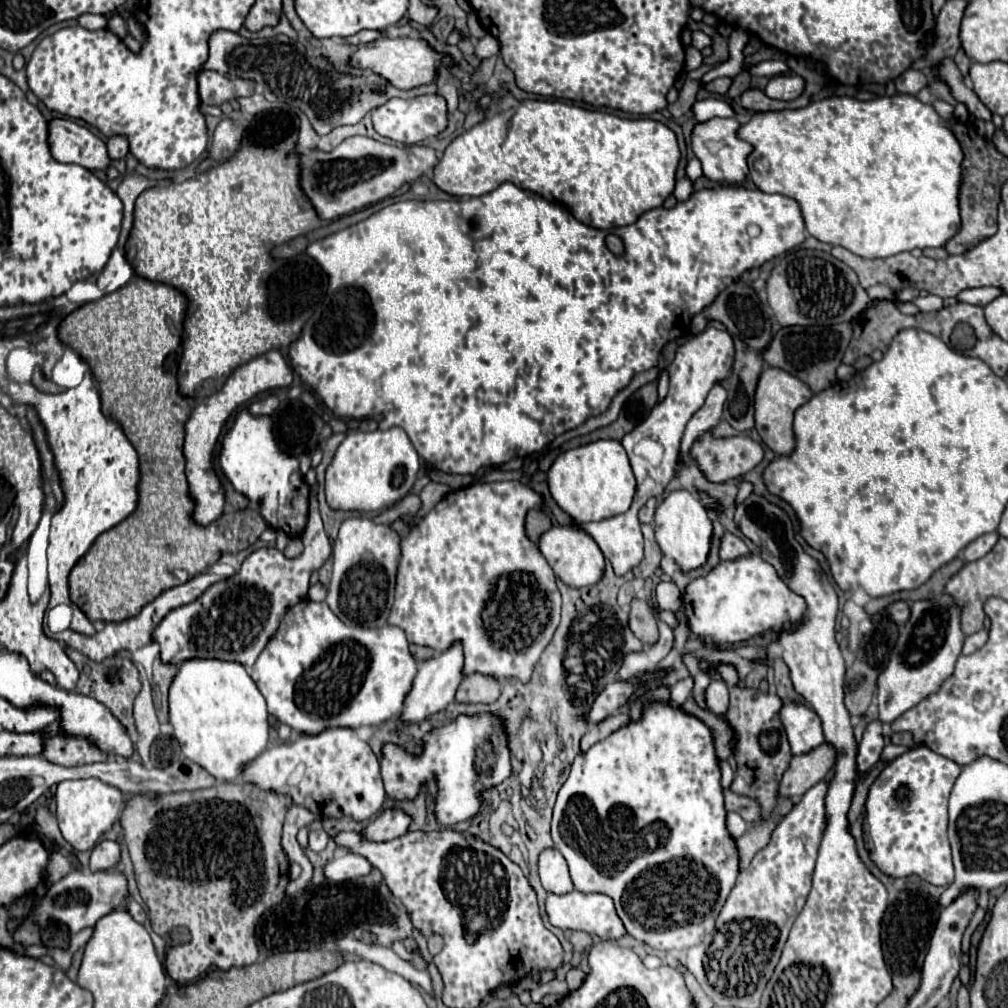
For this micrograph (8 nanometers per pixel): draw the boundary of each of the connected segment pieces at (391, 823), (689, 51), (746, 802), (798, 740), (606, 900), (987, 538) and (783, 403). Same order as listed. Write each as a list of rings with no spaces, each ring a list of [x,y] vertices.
[[[395,809],[395,811],[383,811],[375,821],[371,821],[359,835],[367,837],[367,841],[391,841],[407,833],[411,819]]]
[[[689,46],[685,50],[684,70],[686,72],[699,68],[703,64],[703,56],[701,52],[693,46]]]
[[[723,789],[723,797],[725,797],[725,809],[739,813],[747,823],[755,823],[761,817],[757,801],[743,795],[735,795],[731,789]]]
[[[783,701],[779,719],[785,727],[793,755],[807,753],[825,741],[819,715],[803,703]]]
[[[571,891],[565,895],[549,893],[545,899],[545,911],[549,915],[551,925],[559,927],[559,929],[579,929],[579,931],[585,931],[591,935],[595,933],[601,939],[619,939],[625,935],[625,927],[615,913],[611,897],[601,895],[601,893],[591,893],[591,895],[581,893],[581,891]]]
[[[987,533],[987,535],[977,537],[975,541],[971,541],[971,543],[963,549],[963,559],[965,559],[965,561],[977,561],[977,559],[981,559],[983,555],[987,555],[987,553],[993,549],[993,545],[997,543],[997,539],[999,539],[997,533]]]
[[[763,367],[755,389],[755,429],[763,439],[763,443],[767,443],[767,447],[771,447],[777,455],[789,455],[793,451],[795,447],[793,413],[811,395],[813,395],[811,389],[797,377],[791,377],[787,371],[775,367]]]

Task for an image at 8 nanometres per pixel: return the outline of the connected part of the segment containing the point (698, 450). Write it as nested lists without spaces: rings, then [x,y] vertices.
[[[707,431],[707,433],[703,433],[703,437],[699,441],[695,441],[695,445],[691,445],[689,457],[695,461],[695,465],[699,467],[699,471],[703,473],[703,477],[707,481],[725,483],[729,479],[743,477],[747,471],[751,471],[763,459],[763,449],[757,441],[753,441],[749,437],[743,437],[743,435],[713,437],[713,433]]]

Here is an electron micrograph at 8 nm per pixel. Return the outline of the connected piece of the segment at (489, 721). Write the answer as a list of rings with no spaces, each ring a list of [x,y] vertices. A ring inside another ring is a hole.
[[[477,713],[477,715],[459,715],[449,725],[435,727],[431,733],[423,735],[423,749],[419,755],[407,753],[401,745],[385,743],[381,747],[381,777],[385,783],[387,797],[393,801],[413,801],[425,781],[435,779],[437,783],[437,795],[435,795],[435,819],[441,825],[457,825],[461,821],[467,821],[475,817],[481,809],[481,795],[487,789],[497,787],[511,775],[511,751],[507,749],[507,735],[503,721],[493,713]]]

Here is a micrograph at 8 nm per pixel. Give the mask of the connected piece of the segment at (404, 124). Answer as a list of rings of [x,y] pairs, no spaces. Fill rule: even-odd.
[[[421,95],[413,99],[389,99],[385,105],[373,111],[373,125],[375,131],[391,141],[413,145],[427,137],[441,133],[447,127],[447,107],[445,99],[439,95]]]

